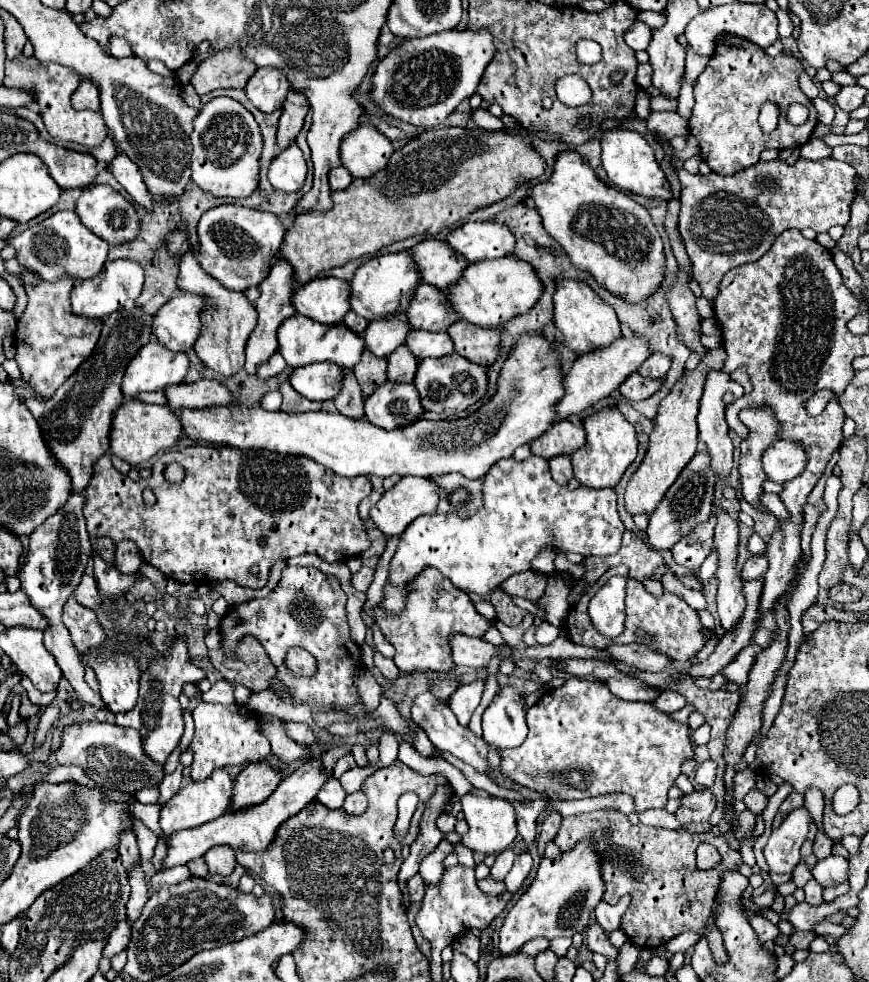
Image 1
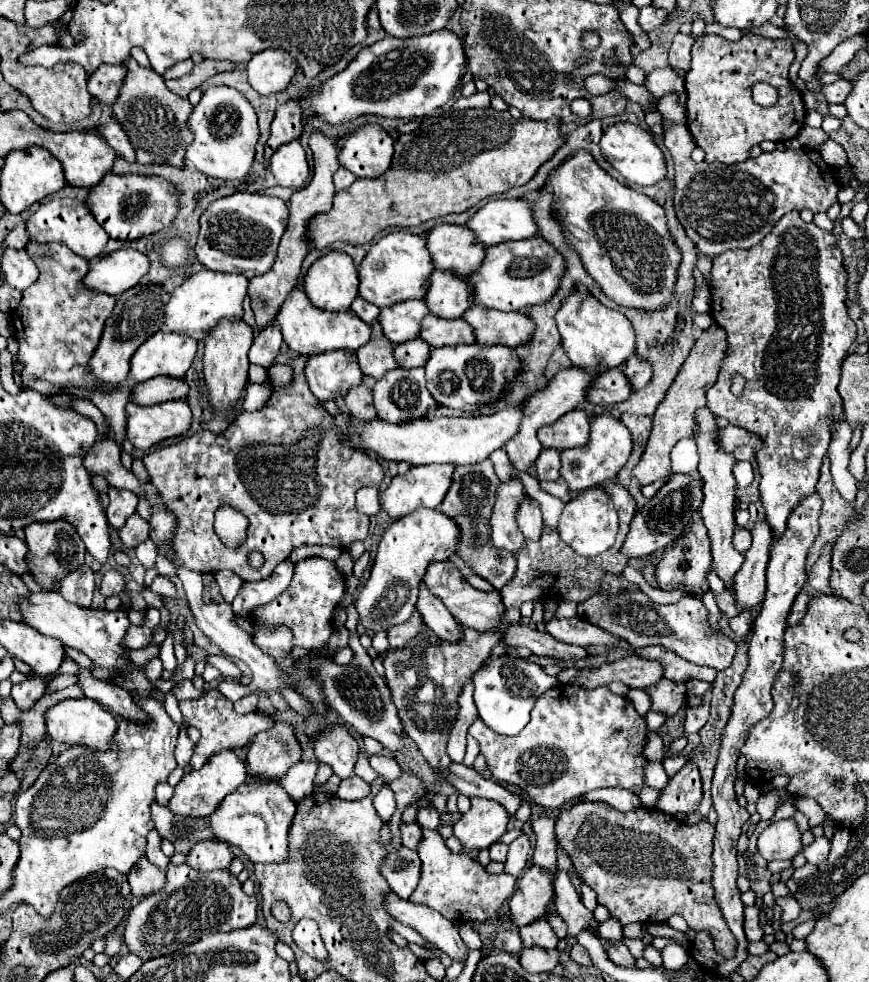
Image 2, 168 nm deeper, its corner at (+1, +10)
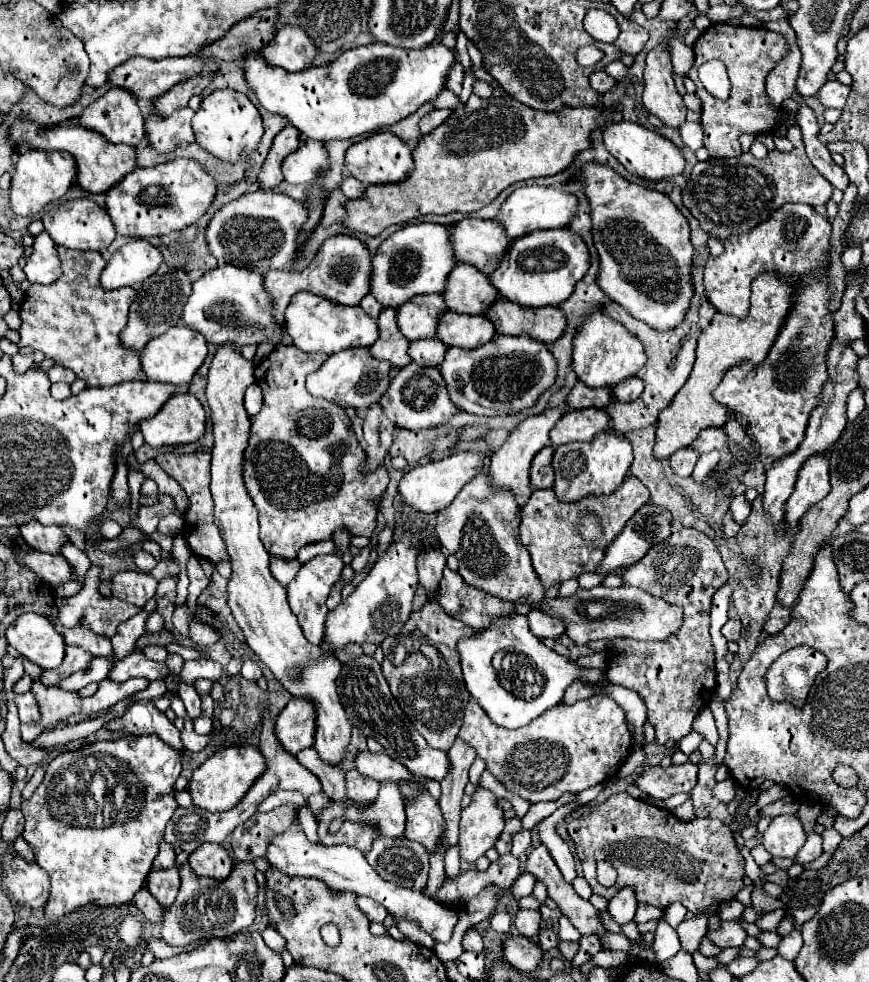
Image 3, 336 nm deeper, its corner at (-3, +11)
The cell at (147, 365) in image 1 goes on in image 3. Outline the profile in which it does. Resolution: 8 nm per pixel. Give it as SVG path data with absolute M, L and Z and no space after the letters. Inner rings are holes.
M170 327L164 335L154 337L144 347L144 351L140 353L140 361L142 361L142 371L148 375L148 381L170 383L174 387L180 387L192 381L194 373L200 369L206 355L208 355L206 339L200 333L188 327Z

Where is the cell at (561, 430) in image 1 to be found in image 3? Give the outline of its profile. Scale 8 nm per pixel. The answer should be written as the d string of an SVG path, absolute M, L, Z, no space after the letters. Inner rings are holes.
M606 409L568 411L550 431L550 441L554 445L564 445L570 441L592 441L598 433L612 429L610 419L612 417L608 417Z

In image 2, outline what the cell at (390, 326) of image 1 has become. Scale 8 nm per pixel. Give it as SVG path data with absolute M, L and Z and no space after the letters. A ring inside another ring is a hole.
M408 300L396 306L388 306L380 310L380 326L384 336L392 344L402 344L406 340L418 338L420 322L428 314L428 306L424 300Z

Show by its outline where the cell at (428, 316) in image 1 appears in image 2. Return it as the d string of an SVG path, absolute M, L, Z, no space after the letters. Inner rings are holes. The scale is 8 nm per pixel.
M442 270L430 274L430 286L424 300L430 314L438 318L460 318L474 304L466 280Z

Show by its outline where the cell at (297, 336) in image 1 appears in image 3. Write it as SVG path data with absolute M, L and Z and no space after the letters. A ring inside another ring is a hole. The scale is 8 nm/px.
M306 291L296 293L286 307L286 331L298 349L308 353L320 351L328 355L350 347L370 347L378 339L378 325L372 317L368 317L368 313L364 313L364 309L346 307Z

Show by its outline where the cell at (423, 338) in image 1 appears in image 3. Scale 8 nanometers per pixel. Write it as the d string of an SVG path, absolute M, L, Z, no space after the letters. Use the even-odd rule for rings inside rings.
M448 311L438 323L438 339L448 347L476 349L488 343L494 335L496 329L484 315L460 315Z

